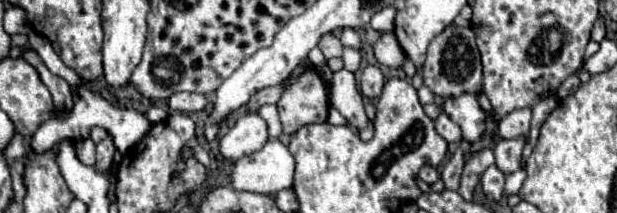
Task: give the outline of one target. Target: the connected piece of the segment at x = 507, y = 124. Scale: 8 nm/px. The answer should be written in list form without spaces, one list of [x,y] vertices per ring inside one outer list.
[[[520,108],[510,112],[506,118],[498,122],[498,134],[504,140],[526,136],[530,130],[530,120],[532,120],[532,110],[530,108]]]

